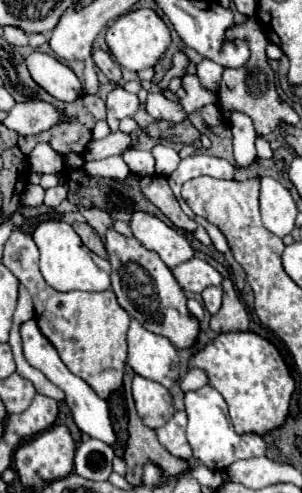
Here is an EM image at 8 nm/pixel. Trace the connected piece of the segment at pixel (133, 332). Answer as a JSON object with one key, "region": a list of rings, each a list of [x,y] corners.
{"region":[[[132,319],[128,329],[126,363],[140,377],[152,379],[166,389],[180,379],[180,359],[176,347],[166,337],[144,329],[136,319]]]}

